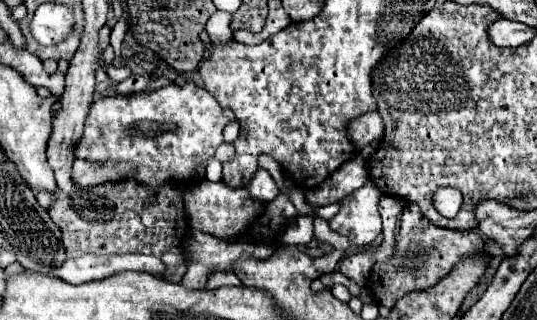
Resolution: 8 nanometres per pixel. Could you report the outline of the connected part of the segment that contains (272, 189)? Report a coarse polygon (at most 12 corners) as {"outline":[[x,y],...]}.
{"outline":[[264,168],[250,180],[248,192],[260,202],[280,194]]}

